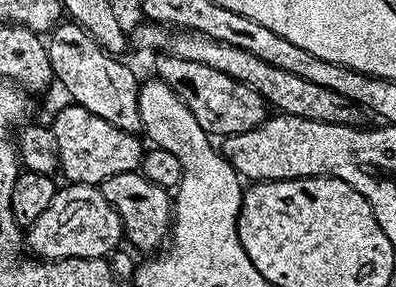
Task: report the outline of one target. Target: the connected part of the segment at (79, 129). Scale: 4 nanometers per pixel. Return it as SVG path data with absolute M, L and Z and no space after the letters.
M67 103L56 115L55 122L50 122L49 128L57 141L59 168L70 184L99 187L109 175L133 173L140 168L144 142L139 142L140 138L134 133L121 131L121 127L113 127L113 123L105 123L105 119L93 115L93 111L85 111L85 107Z

